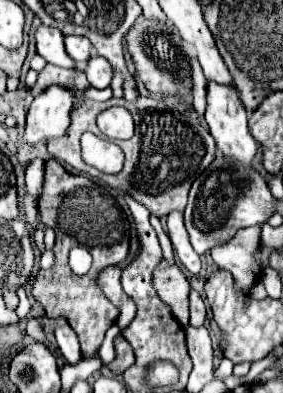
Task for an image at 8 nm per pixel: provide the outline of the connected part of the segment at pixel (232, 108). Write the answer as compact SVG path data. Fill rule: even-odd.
M208 82L208 106L206 106L206 122L210 128L210 134L216 140L216 148L224 154L224 158L230 158L240 164L250 164L258 146L254 138L248 132L248 112L244 110L238 92L234 86L222 86Z

